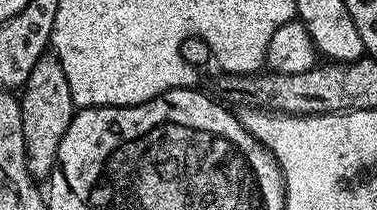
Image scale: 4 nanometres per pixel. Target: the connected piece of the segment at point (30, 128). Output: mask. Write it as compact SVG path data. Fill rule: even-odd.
M46 51L41 54L24 83L19 100L29 172L33 178L39 179L53 172L53 167L57 163L59 143L75 112L75 106L71 99L71 87L67 87L67 75L63 75L61 61L55 52Z

